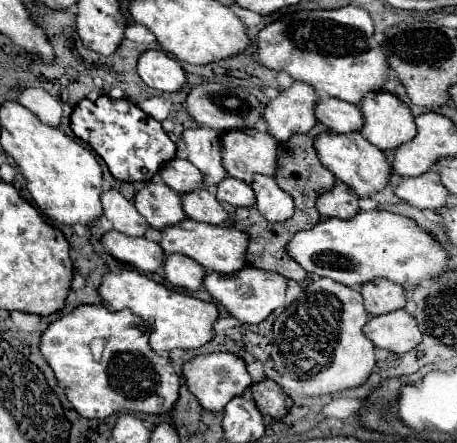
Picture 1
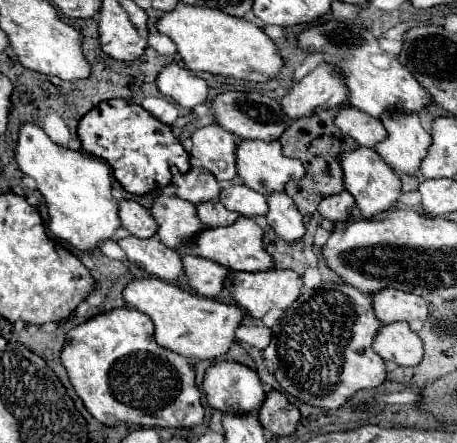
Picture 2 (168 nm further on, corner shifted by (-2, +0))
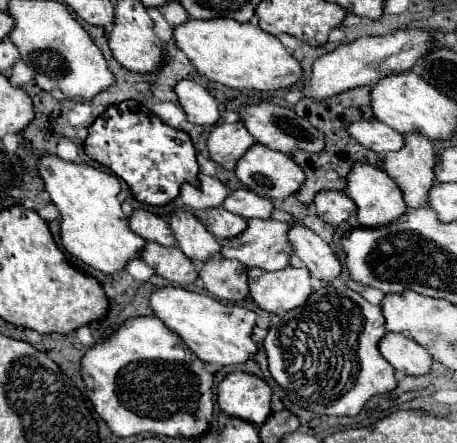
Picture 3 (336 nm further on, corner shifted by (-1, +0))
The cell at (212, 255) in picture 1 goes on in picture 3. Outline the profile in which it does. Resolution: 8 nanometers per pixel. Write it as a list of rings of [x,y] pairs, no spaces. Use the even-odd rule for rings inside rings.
[[[253,219],[247,221],[247,231],[241,233],[241,237],[223,241],[223,251],[221,255],[225,259],[237,259],[239,263],[247,265],[247,267],[261,267],[267,271],[279,271],[285,269],[289,265],[289,259],[293,255],[293,245],[287,239],[287,231],[291,229],[289,223],[283,221],[261,221],[261,219]]]

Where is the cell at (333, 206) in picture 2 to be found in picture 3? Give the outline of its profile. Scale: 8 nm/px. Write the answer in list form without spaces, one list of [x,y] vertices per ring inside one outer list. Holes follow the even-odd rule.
[[[319,191],[313,199],[313,209],[329,225],[339,225],[357,211],[353,199],[343,191]]]

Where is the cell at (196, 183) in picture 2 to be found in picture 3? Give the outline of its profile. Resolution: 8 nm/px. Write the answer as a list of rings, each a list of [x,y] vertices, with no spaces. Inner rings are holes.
[[[199,173],[199,187],[193,185],[183,185],[181,187],[181,201],[197,211],[203,209],[215,209],[215,207],[223,207],[225,197],[229,195],[227,187],[217,179],[217,177],[207,177],[203,173]]]

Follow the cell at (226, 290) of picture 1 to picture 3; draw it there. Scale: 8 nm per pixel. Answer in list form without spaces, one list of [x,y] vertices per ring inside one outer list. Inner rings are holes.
[[[291,265],[281,271],[249,269],[249,289],[253,301],[269,313],[291,311],[313,293],[309,269]]]

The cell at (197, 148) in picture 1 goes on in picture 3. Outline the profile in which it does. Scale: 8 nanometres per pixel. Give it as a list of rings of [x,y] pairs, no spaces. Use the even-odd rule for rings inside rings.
[[[221,123],[217,125],[207,141],[209,157],[223,169],[235,169],[241,155],[255,143],[243,123]]]

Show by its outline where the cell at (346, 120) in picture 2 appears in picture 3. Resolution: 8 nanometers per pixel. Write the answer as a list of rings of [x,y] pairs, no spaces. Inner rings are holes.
[[[359,121],[349,125],[349,133],[361,141],[361,145],[377,151],[379,155],[399,151],[405,145],[405,137],[381,121]]]

